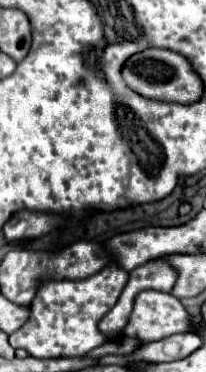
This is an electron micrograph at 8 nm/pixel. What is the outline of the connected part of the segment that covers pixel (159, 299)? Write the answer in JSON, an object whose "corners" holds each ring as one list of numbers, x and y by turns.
{"corners":[[141,291,123,333,143,343,151,343,187,331,189,319,189,313,177,297,161,291]]}

